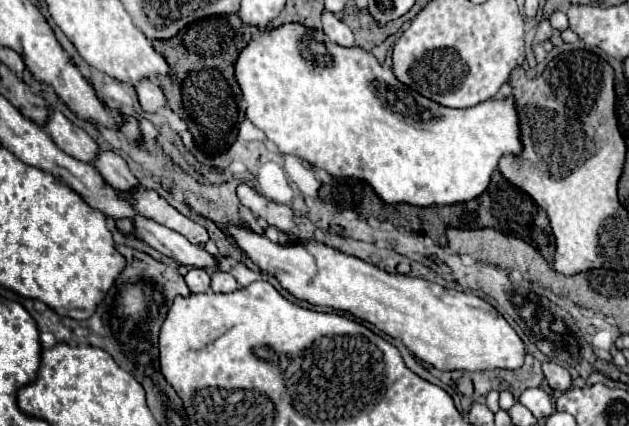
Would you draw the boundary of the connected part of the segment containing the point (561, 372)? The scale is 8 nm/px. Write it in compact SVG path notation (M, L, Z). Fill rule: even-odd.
M542 363L542 371L544 371L544 377L546 377L550 389L556 393L564 393L572 385L570 373L556 363Z

